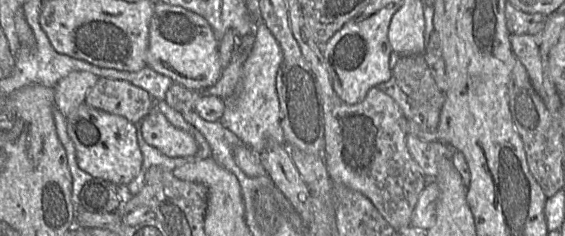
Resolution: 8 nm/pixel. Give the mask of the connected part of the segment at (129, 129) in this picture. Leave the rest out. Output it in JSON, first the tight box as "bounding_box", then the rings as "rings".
{"bounding_box":[66,103,142,185],"rings":[[[85,103],[70,113],[66,120],[67,132],[75,146],[77,164],[81,170],[94,178],[124,185],[128,185],[138,175],[142,166],[142,153],[134,123]]]}

